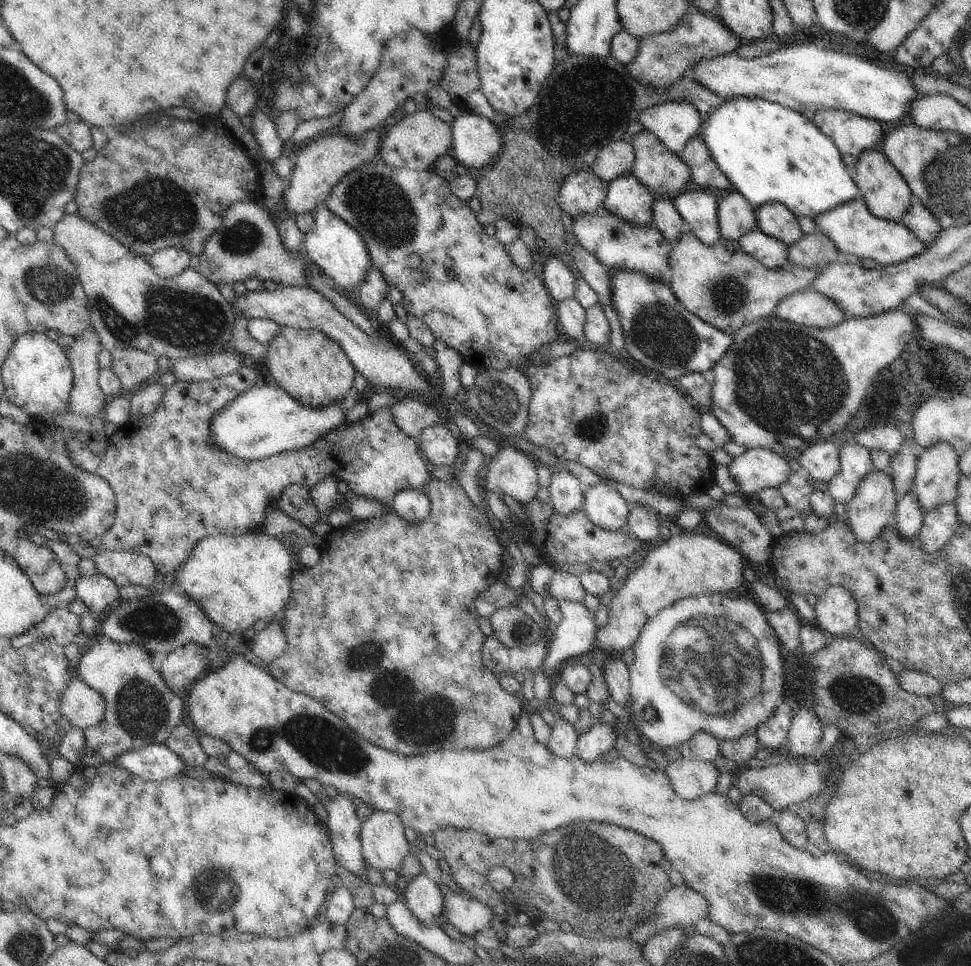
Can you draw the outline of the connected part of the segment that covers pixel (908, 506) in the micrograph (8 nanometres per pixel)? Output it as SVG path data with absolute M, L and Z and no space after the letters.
M910 489L899 501L894 520L897 531L906 538L912 538L918 534L923 525L925 512L922 510L916 491Z

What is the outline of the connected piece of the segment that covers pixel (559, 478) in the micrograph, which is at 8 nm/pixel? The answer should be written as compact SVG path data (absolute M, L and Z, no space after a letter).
M554 470L548 489L550 502L558 514L566 516L583 508L584 486L570 472Z

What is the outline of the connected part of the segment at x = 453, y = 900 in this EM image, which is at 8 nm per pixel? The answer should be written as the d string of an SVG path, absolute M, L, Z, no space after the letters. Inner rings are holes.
M438 880L445 903L443 904L449 923L455 926L463 935L479 939L480 930L488 928L499 911L477 900L468 900L458 890L456 893Z

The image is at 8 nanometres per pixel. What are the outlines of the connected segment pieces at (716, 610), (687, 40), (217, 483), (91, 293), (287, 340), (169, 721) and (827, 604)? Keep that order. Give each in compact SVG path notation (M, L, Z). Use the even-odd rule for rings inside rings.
M712 593L679 600L671 607L663 608L644 625L638 640L633 646L635 657L629 666L629 701L634 709L632 719L636 722L638 733L648 740L650 744L674 753L676 747L692 738L697 732L710 733L719 741L737 739L750 731L756 731L761 724L764 724L775 713L785 696L784 661L780 653L781 642L776 636L776 631L773 630L772 625L766 620L765 612L761 608L754 600L746 596L728 596L722 593ZM648 706L652 706L655 710L656 720L652 723L648 723L643 715L644 708L648 708Z
M690 10L680 20L678 26L669 33L650 35L640 41L640 51L633 63L627 66L629 73L639 81L647 82L658 88L668 89L672 83L683 77L685 70L691 69L696 61L734 53L742 42L719 16Z
M242 365L231 375L226 375L209 381L200 381L197 383L178 381L166 388L167 391L164 393L163 399L160 401L160 406L158 406L152 414L149 414L144 418L129 418L123 425L117 427L115 432L109 437L109 443L104 452L104 456L102 457L102 460L98 462L96 470L94 470L98 476L105 478L110 483L117 504L116 518L111 529L99 539L94 539L90 542L98 553L102 551L132 551L135 553L142 553L148 556L148 558L150 558L155 564L159 576L164 574L174 574L181 566L184 566L184 563L192 554L197 542L200 542L203 538L219 534L236 536L244 533L261 532L268 506L276 504L280 495L287 489L287 486L300 485L310 491L328 477L334 477L338 482L344 481L347 484L350 494L365 496L366 498L385 503L390 502L398 491L404 489L422 490L422 488L427 485L428 480L432 478L428 472L428 468L426 468L426 464L424 464L424 460L422 460L418 440L399 429L399 426L393 419L393 414L391 413L391 408L389 406L380 407L374 412L366 413L362 420L339 426L336 430L328 433L324 438L317 440L314 444L311 444L308 448L302 450L283 452L262 460L246 460L237 457L236 455L225 453L224 449L218 449L216 445L213 445L212 441L209 441L209 427L212 424L213 418L238 395L250 390L254 385L260 384L260 380L256 375L256 370L252 368L252 366Z
M78 212L65 214L53 228L53 242L60 245L79 272L88 301L91 324L101 338L101 346L112 349L142 349L157 357L167 356L172 362L198 355L218 354L229 348L235 314L216 285L202 277L195 266L172 278L156 274L147 258L137 255L128 246L107 235Z
M281 327L268 346L266 356L268 372L272 374L276 386L286 390L291 397L300 401L301 405L320 408L332 404L334 401L342 401L346 393L353 387L357 370L345 350L341 348L341 344L333 341L333 338L327 337L327 334L322 331Z
M93 640L74 663L72 671L104 697L106 707L103 722L83 730L86 744L79 767L114 763L124 753L150 745L164 745L177 726L184 722L184 695L176 694L161 672L152 667L152 656L144 645Z
M842 585L829 586L820 593L814 609L817 626L832 639L856 634L859 604L850 589Z

